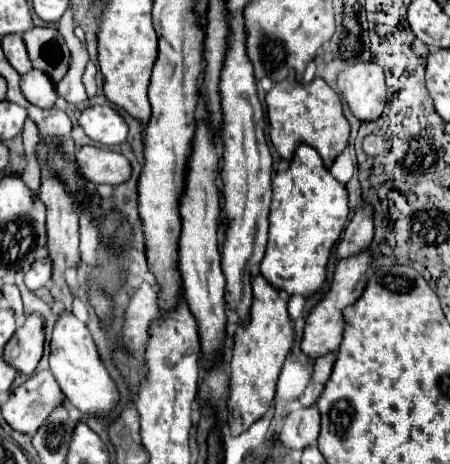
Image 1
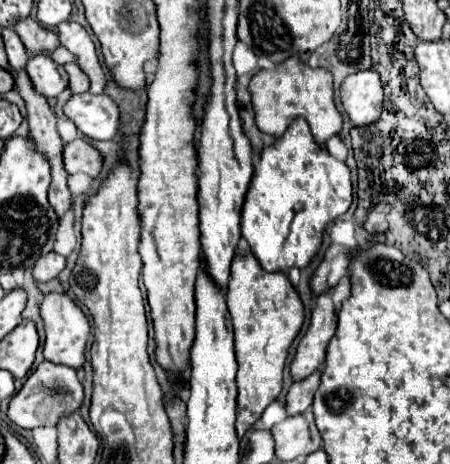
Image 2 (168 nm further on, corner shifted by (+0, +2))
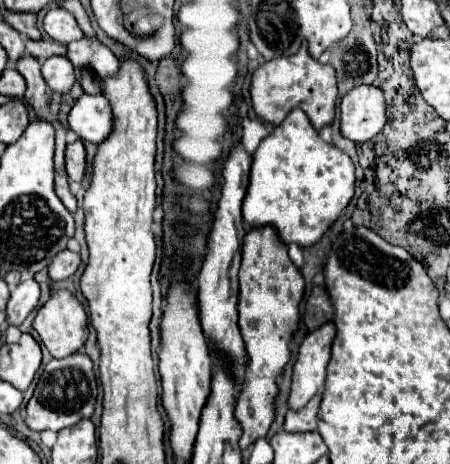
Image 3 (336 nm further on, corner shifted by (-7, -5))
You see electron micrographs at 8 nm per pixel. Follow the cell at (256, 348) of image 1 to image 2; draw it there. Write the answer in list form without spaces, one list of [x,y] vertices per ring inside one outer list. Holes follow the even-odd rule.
[[[247,252],[245,256],[233,256],[231,280],[227,288],[227,308],[233,320],[235,356],[239,364],[237,436],[243,438],[245,432],[261,418],[263,410],[281,392],[289,346],[303,326],[303,304],[285,272],[265,272],[257,258]]]

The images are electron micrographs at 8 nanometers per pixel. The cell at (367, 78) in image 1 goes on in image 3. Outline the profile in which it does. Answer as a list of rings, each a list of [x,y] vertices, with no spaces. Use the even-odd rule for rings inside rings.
[[[360,85],[342,97],[340,131],[354,143],[364,143],[386,125],[384,91],[374,85]]]

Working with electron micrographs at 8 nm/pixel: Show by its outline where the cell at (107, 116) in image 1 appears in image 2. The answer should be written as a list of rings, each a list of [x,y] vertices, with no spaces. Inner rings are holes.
[[[73,94],[63,112],[87,138],[113,140],[119,132],[119,108],[105,94]]]

